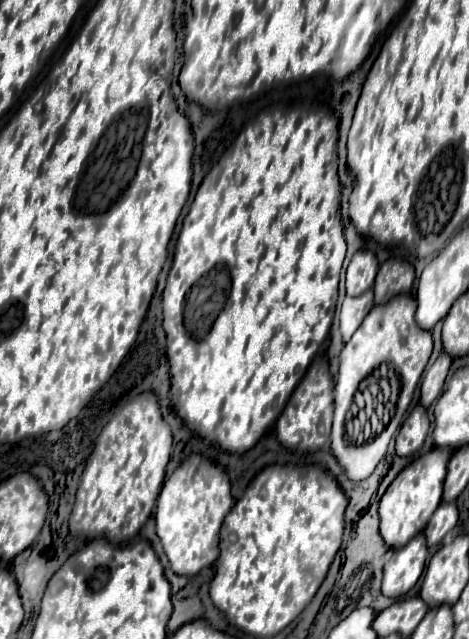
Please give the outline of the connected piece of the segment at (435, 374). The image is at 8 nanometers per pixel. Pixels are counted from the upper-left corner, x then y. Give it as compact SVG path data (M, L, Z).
M442 352L434 364L428 364L428 368L424 370L424 376L422 376L422 388L420 388L420 402L428 408L442 392L442 386L444 386L444 380L446 380L446 374L448 374L448 368L450 368L450 354L448 352Z

